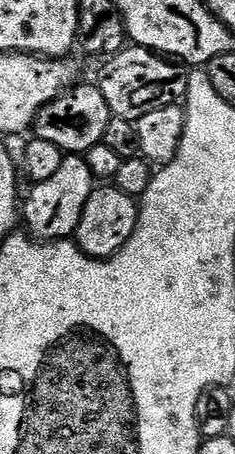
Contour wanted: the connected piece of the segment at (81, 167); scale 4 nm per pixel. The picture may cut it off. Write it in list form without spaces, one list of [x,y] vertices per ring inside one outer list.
[[[69,154],[61,160],[61,169],[49,180],[41,180],[30,187],[27,203],[22,203],[21,218],[27,221],[26,233],[41,242],[61,242],[74,235],[77,224],[81,224],[81,212],[89,204],[89,196],[97,189],[97,179],[89,168],[86,157]]]

